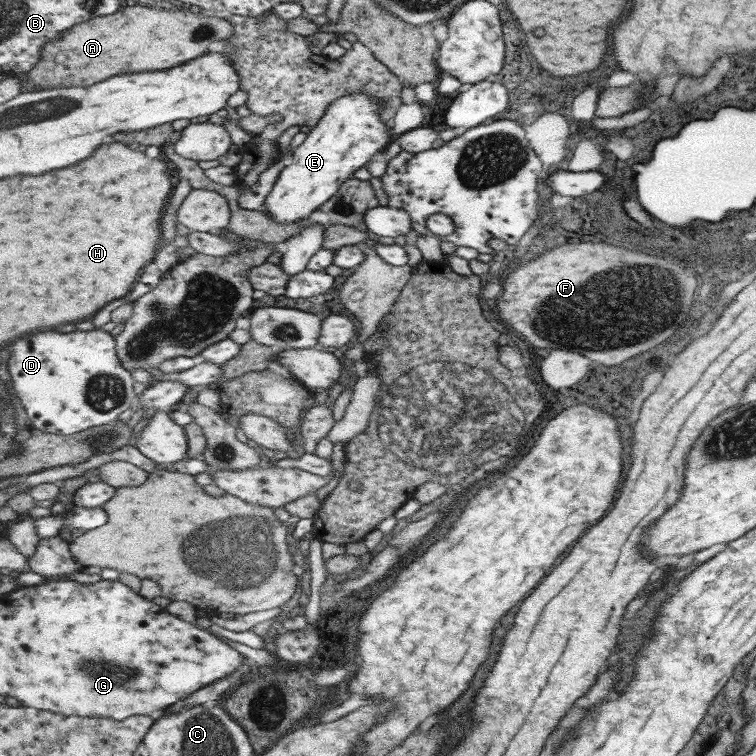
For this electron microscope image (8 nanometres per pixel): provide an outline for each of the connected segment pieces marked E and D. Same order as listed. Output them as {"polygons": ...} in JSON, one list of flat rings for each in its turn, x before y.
{"polygons":[[[365,93,342,96,332,102,321,122,292,153,266,197,263,210,277,222,294,223,311,216,336,195,341,185,359,168,371,162,371,156,384,151,394,137,381,120,384,102]],[[95,328,69,334,41,330,13,342,11,346,7,346,7,350,11,352,7,368,16,396,28,416,30,426,38,432,73,435,94,426,103,428,109,422,118,420,138,398,133,376,119,360,115,339,109,332]]]}

